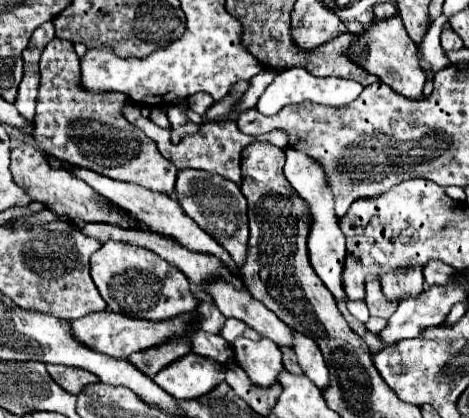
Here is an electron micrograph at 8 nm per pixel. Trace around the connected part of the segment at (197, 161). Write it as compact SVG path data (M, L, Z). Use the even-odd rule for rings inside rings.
M129 101L128 105L124 107L124 117L136 125L138 129L142 129L152 141L156 141L158 145L158 151L176 165L176 169L202 169L202 171L208 171L208 173L216 173L216 175L222 175L224 179L230 179L234 181L236 185L240 185L242 181L242 171L240 171L240 153L244 151L244 147L252 141L268 141L280 149L286 149L288 147L288 137L286 133L282 131L272 131L272 133L266 133L266 135L258 135L258 137L250 137L250 135L244 135L240 133L236 121L208 121L204 125L200 125L200 129L194 133L194 135L188 135L184 137L178 145L174 145L170 141L170 135L166 129L154 125L150 119L142 117L140 113L140 107L136 103Z

